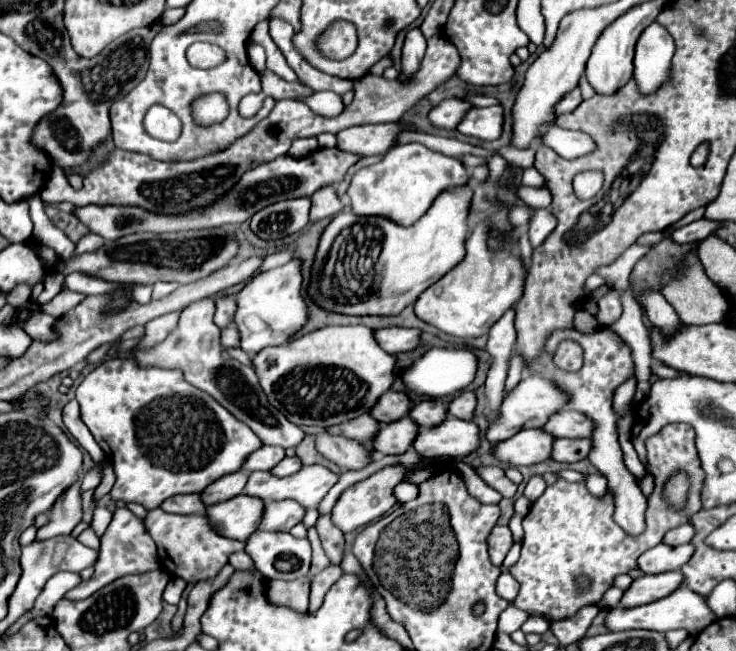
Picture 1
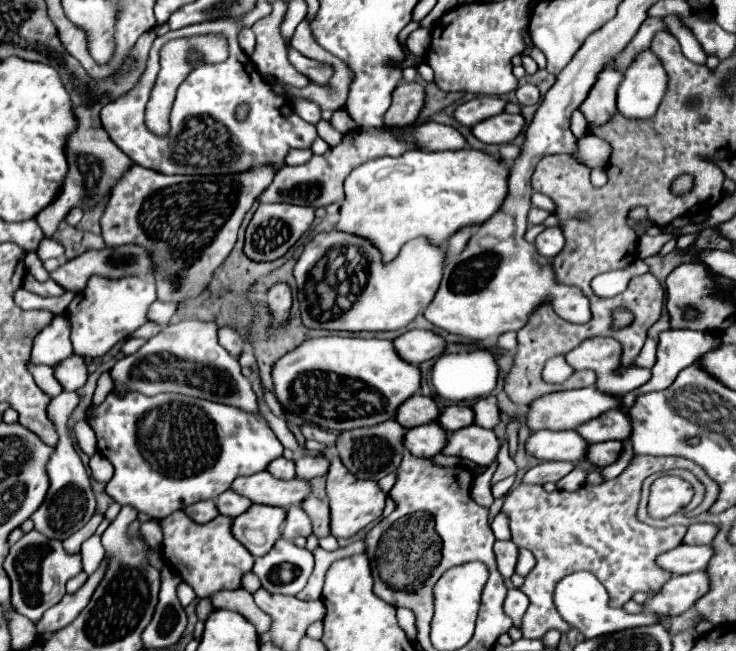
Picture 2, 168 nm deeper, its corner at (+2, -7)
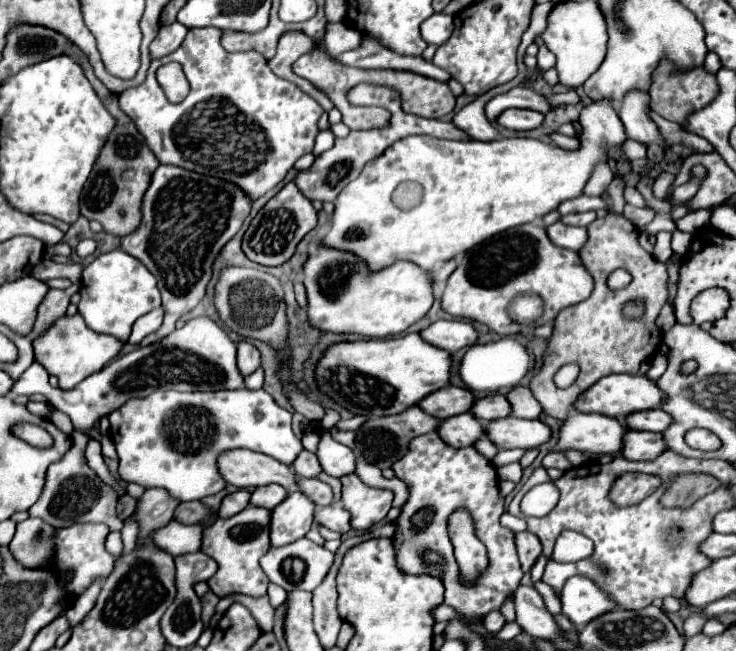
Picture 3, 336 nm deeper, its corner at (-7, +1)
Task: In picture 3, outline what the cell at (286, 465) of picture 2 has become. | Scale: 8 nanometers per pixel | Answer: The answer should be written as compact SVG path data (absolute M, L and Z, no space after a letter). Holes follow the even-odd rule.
M302 450L302 452L296 456L296 460L294 460L292 466L294 466L294 472L296 472L298 476L306 476L306 478L314 478L318 472L322 472L316 454L312 454L312 452L308 452L308 450Z

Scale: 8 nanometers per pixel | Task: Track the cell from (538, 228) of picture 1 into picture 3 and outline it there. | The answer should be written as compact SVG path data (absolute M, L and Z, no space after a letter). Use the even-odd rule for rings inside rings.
M556 222L552 226L546 228L548 232L548 238L560 246L560 248L568 248L568 250L574 250L578 252L582 248L582 244L586 242L588 234L586 234L586 228L578 228L578 226L566 226L562 222Z

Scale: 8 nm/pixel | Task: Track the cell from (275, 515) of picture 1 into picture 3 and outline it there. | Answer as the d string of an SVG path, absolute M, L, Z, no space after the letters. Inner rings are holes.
M342 504L318 508L314 512L314 526L324 526L328 530L336 530L340 534L346 534L350 530L350 514L344 510Z

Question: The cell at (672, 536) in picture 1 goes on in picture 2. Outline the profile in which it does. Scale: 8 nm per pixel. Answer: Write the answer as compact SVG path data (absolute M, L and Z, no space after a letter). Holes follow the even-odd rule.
M697 522L697 524L691 524L687 534L685 534L685 544L711 544L713 538L717 536L719 532L719 526L715 524L707 524L707 522Z

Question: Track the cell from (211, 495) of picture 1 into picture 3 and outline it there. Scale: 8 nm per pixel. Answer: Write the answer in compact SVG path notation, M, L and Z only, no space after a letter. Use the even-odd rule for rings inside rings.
M268 484L268 486L260 486L256 490L252 490L250 496L250 504L252 506L260 506L260 508L274 508L276 504L280 504L286 498L286 490L278 484Z

